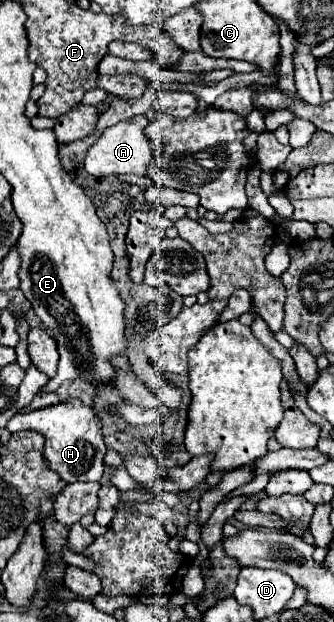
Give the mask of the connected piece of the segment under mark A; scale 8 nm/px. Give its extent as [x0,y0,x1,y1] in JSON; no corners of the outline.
[83,115,153,177]

